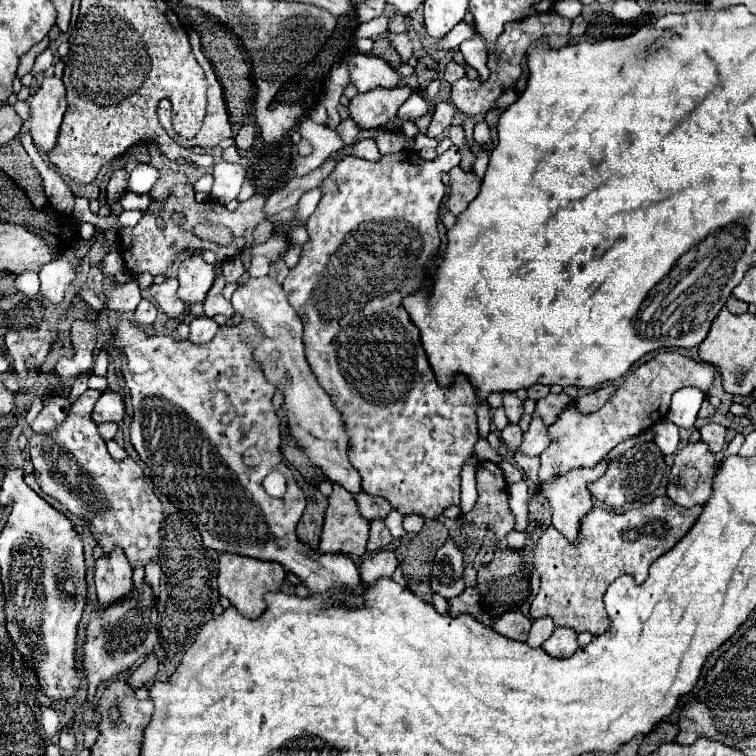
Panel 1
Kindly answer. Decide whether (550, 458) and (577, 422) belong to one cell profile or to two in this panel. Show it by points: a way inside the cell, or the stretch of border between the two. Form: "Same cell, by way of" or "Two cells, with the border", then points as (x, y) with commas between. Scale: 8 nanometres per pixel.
Same cell, by way of (571, 441)

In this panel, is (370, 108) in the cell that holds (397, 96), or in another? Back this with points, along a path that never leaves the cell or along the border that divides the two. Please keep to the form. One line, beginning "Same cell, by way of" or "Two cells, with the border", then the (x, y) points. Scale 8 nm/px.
Same cell, by way of (373, 102)

